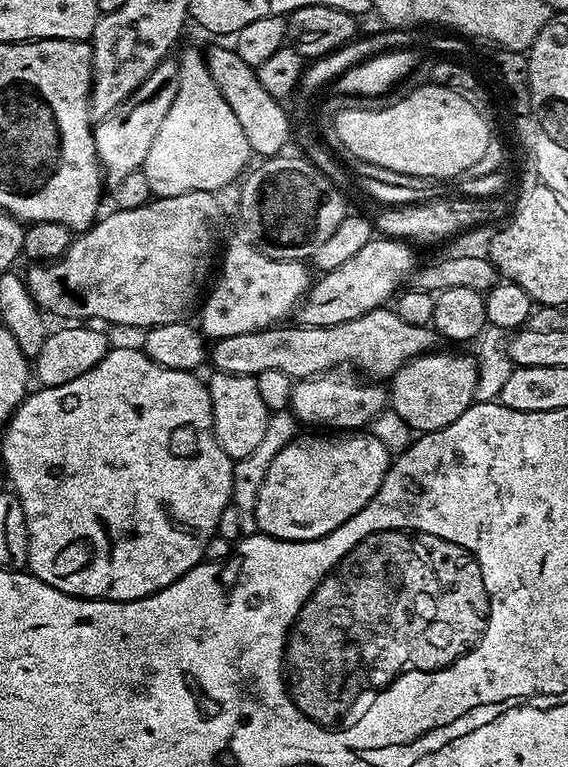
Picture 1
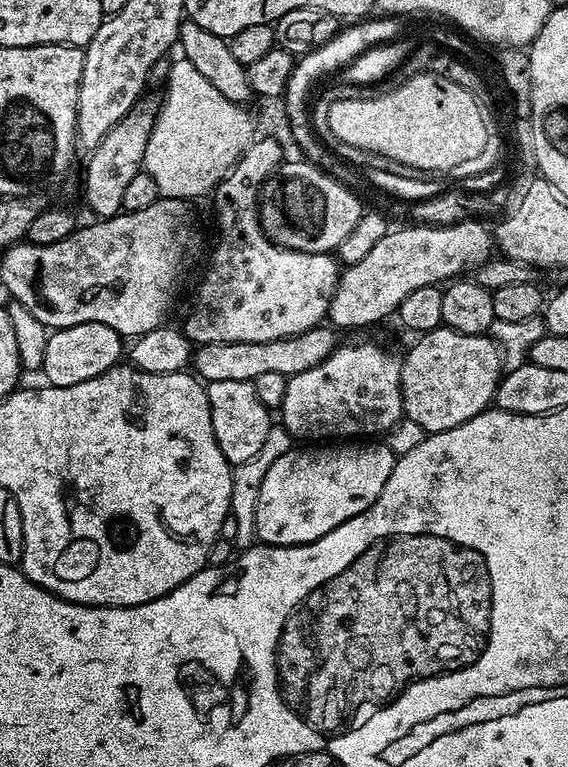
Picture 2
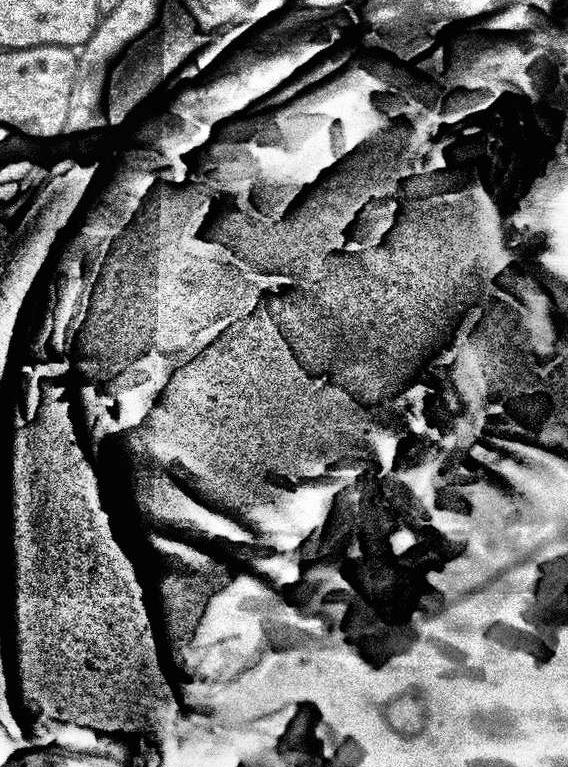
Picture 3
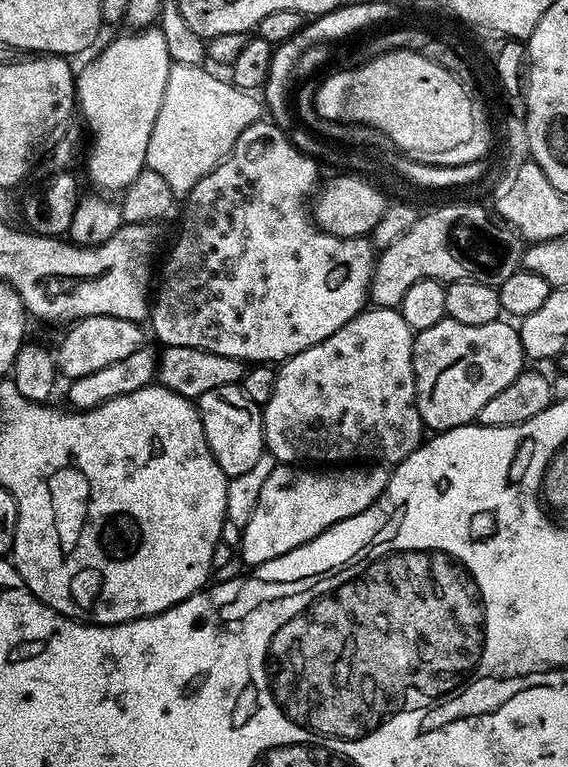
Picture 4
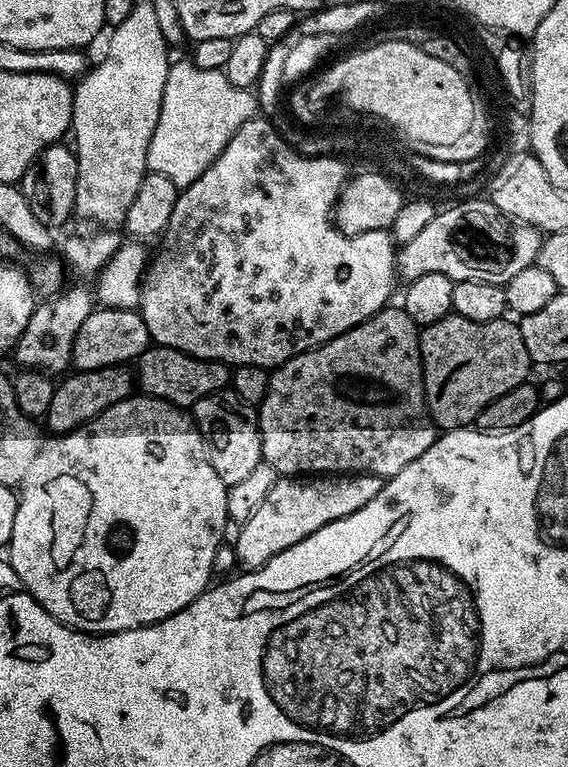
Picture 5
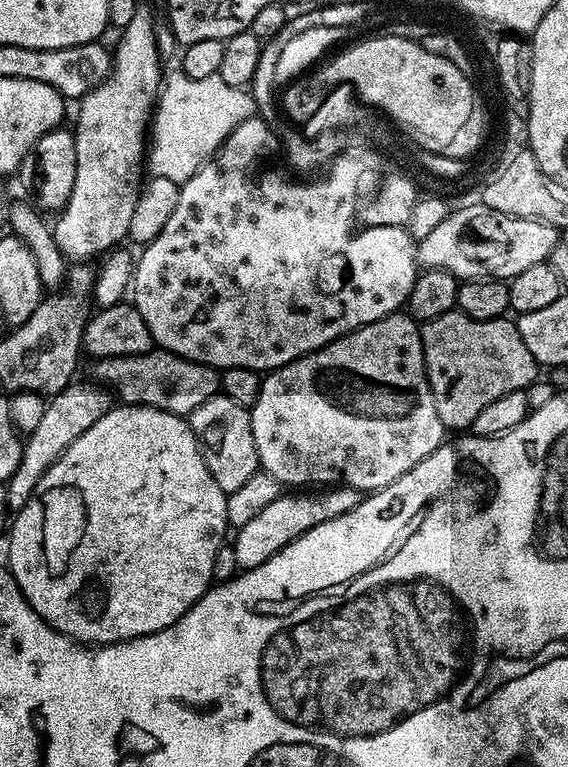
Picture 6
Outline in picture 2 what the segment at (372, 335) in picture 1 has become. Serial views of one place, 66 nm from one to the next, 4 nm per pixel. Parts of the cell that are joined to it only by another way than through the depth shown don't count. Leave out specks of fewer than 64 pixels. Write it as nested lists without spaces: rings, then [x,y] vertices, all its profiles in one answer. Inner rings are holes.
[[[317,326],[297,336],[288,336],[285,340],[199,345],[194,352],[195,375],[204,382],[242,382],[258,378],[258,374],[277,373],[290,377],[302,370],[310,370],[323,362],[338,346],[337,333],[331,327],[324,327]]]

